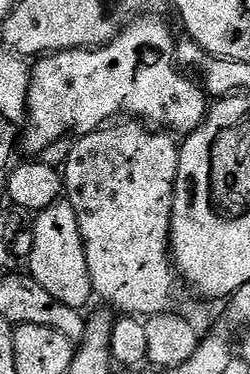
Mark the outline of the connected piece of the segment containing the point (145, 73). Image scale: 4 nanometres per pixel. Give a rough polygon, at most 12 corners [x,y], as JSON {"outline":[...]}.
{"outline":[[138,18],[30,69],[26,148],[121,112],[195,132],[208,96],[176,36]]}

